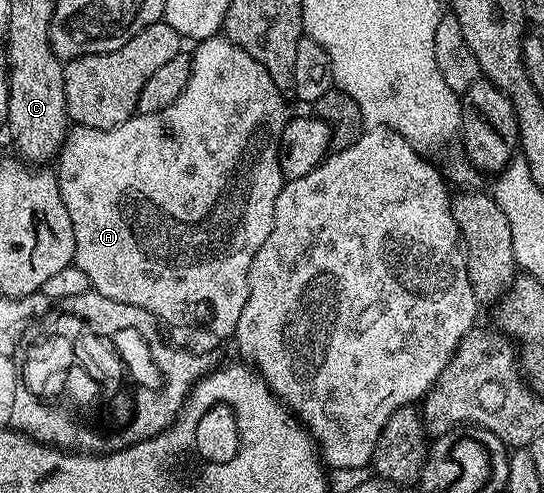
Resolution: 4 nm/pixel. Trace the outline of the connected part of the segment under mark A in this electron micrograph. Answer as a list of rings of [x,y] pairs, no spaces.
[[[224,34],[200,41],[194,48],[197,49],[191,52],[191,78],[183,94],[179,94],[179,98],[175,98],[175,102],[171,102],[167,110],[142,116],[135,114],[127,122],[114,128],[70,127],[65,144],[56,157],[55,171],[63,206],[67,206],[67,214],[75,230],[73,263],[79,270],[83,270],[83,274],[87,274],[90,289],[97,291],[104,298],[111,298],[118,306],[142,307],[165,326],[189,326],[194,318],[211,317],[211,323],[219,332],[225,332],[232,337],[239,326],[239,314],[243,314],[243,306],[247,302],[251,262],[255,254],[259,254],[259,246],[267,242],[267,234],[271,234],[275,202],[281,193],[283,177],[279,150],[287,119],[286,93],[279,86],[275,86],[271,74],[267,74],[267,70],[258,60],[251,58],[247,50],[231,42]]]

